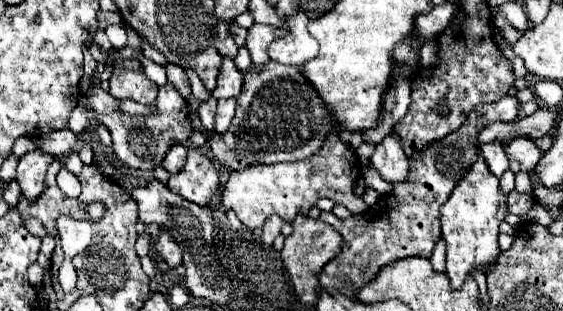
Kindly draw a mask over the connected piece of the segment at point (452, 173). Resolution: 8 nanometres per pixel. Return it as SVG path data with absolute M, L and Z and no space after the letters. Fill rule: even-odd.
M505 96L495 104L477 106L459 130L445 136L443 140L433 142L423 150L423 154L411 160L407 180L397 184L393 192L389 196L383 196L373 208L367 208L363 214L359 214L357 222L353 222L353 216L337 218L333 212L321 212L319 218L327 224L333 224L333 228L343 236L341 254L333 258L319 274L321 286L325 290L351 294L355 288L367 284L379 272L379 268L387 266L393 260L407 256L431 256L435 242L441 238L439 208L445 198L449 198L453 186L461 180L461 174L465 174L465 170L477 156L477 146L469 146L469 138L473 138L473 134L477 134L477 130L485 126L485 122L513 122L517 114L519 102L515 96Z

